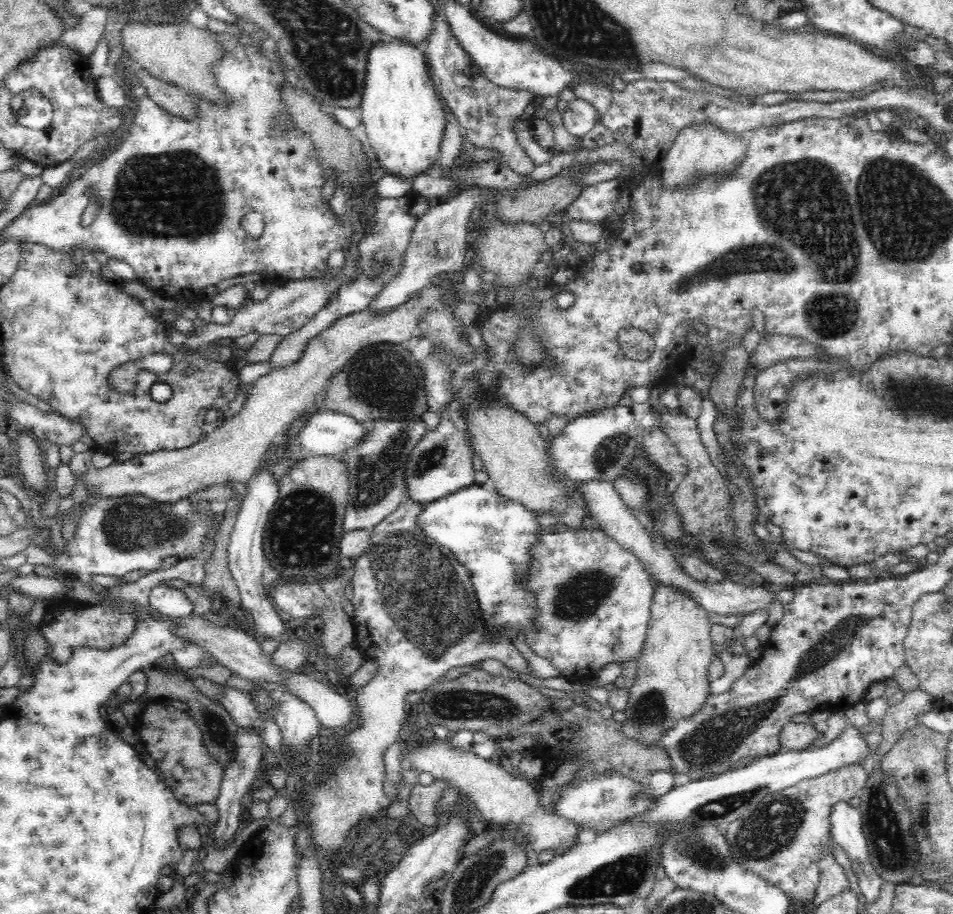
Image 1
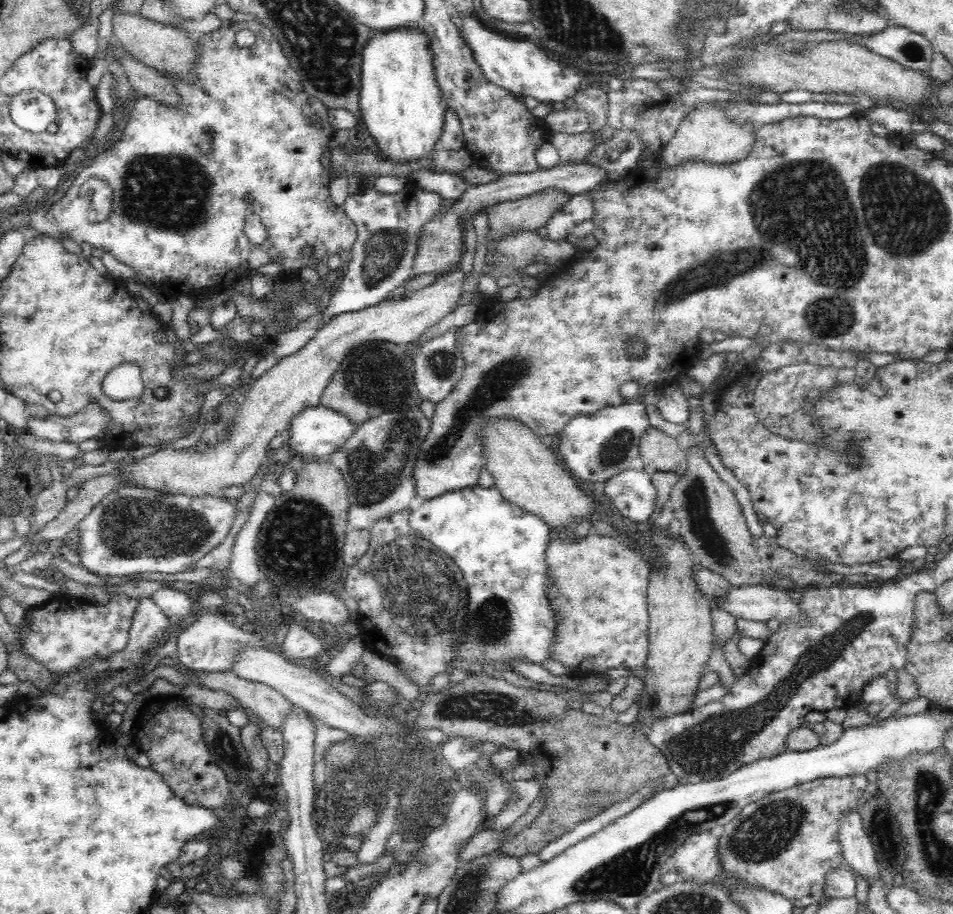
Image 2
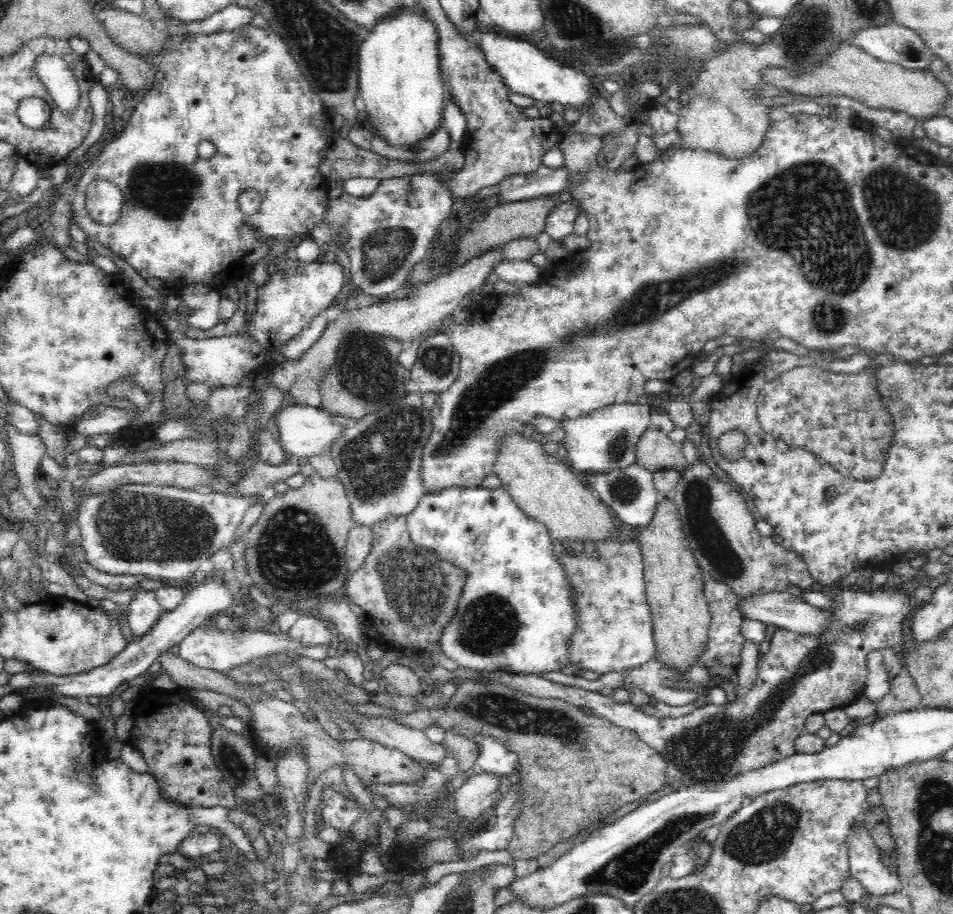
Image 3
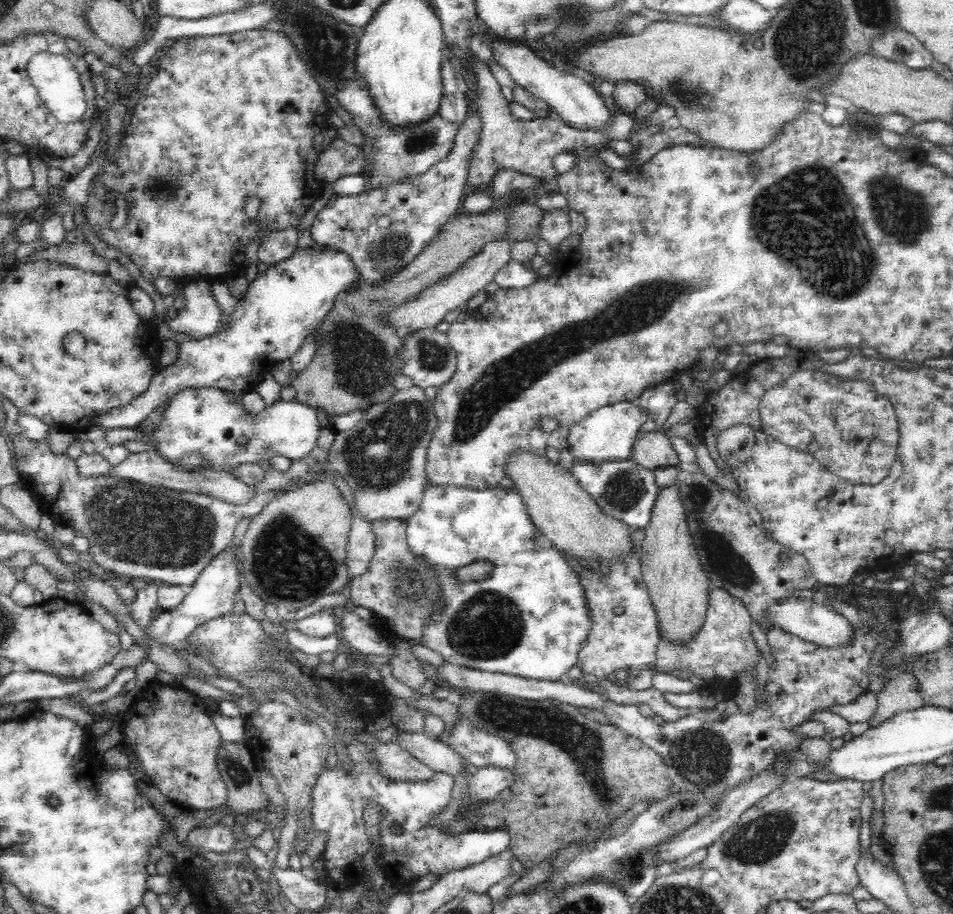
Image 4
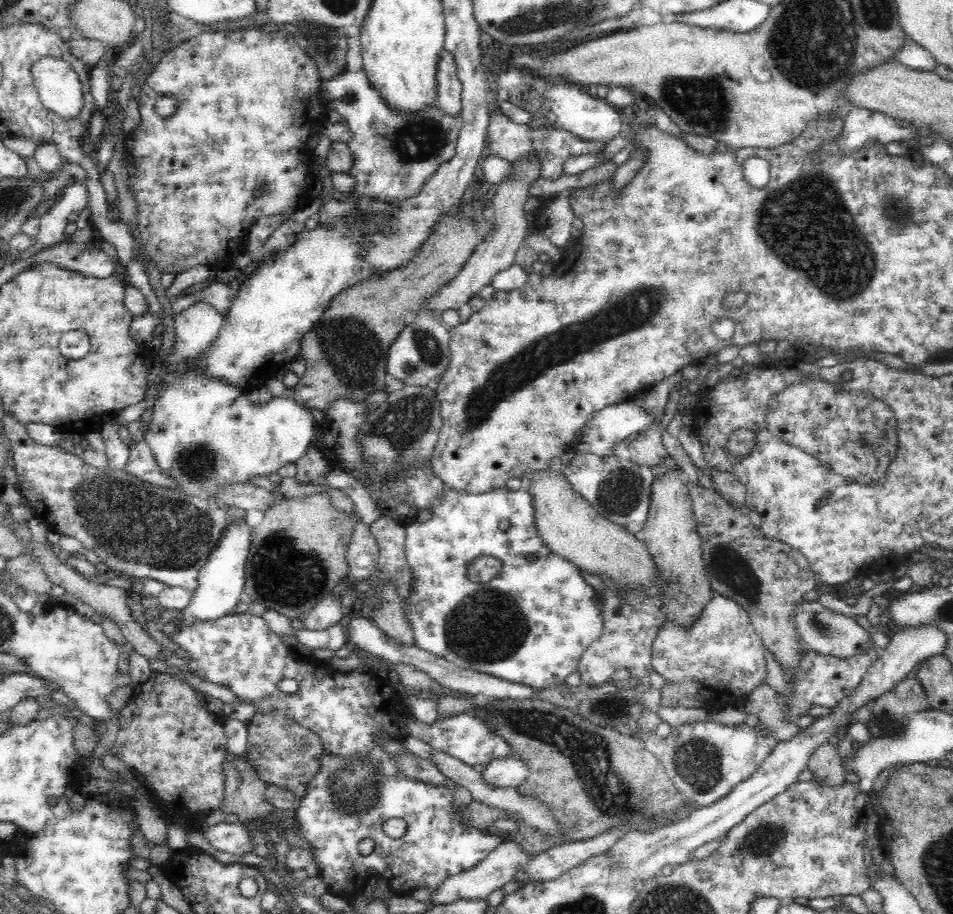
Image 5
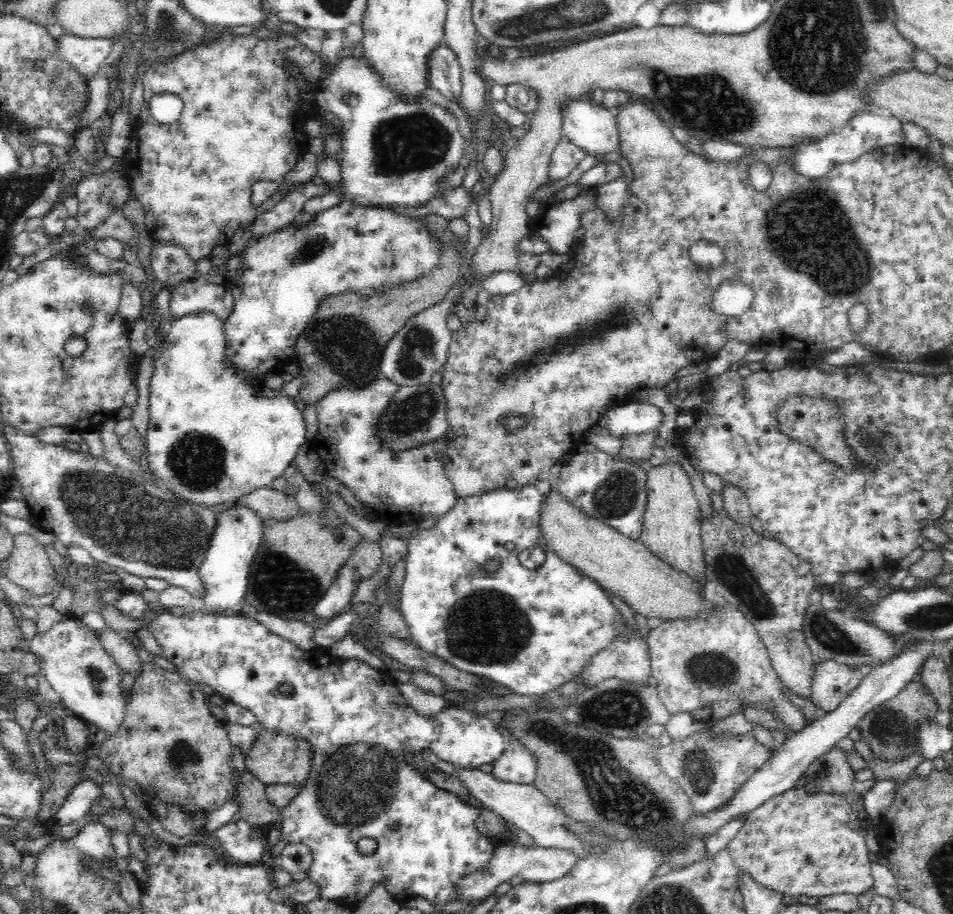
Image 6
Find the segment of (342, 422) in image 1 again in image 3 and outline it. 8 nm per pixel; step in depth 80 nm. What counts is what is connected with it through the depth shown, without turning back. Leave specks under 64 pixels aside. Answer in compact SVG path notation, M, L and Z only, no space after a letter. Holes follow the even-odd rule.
M286 406L276 416L278 446L284 449L284 454L290 454L296 459L316 456L330 450L332 442L342 434L342 427L332 420L331 414L314 406Z

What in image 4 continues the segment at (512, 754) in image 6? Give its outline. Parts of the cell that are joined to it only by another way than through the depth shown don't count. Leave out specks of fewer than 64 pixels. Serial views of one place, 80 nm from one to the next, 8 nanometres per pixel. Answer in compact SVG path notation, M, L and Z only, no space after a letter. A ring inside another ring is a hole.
M486 766L470 778L468 788L468 801L487 802L493 801L498 792L505 788L512 788L515 783L516 770L500 769L496 766Z

